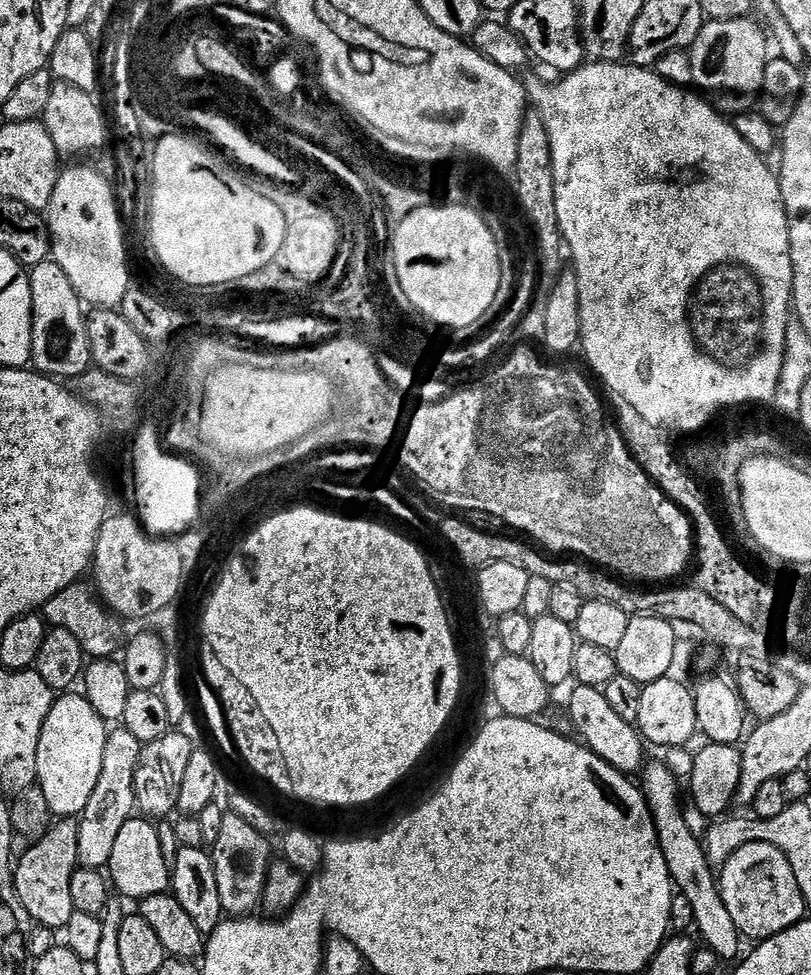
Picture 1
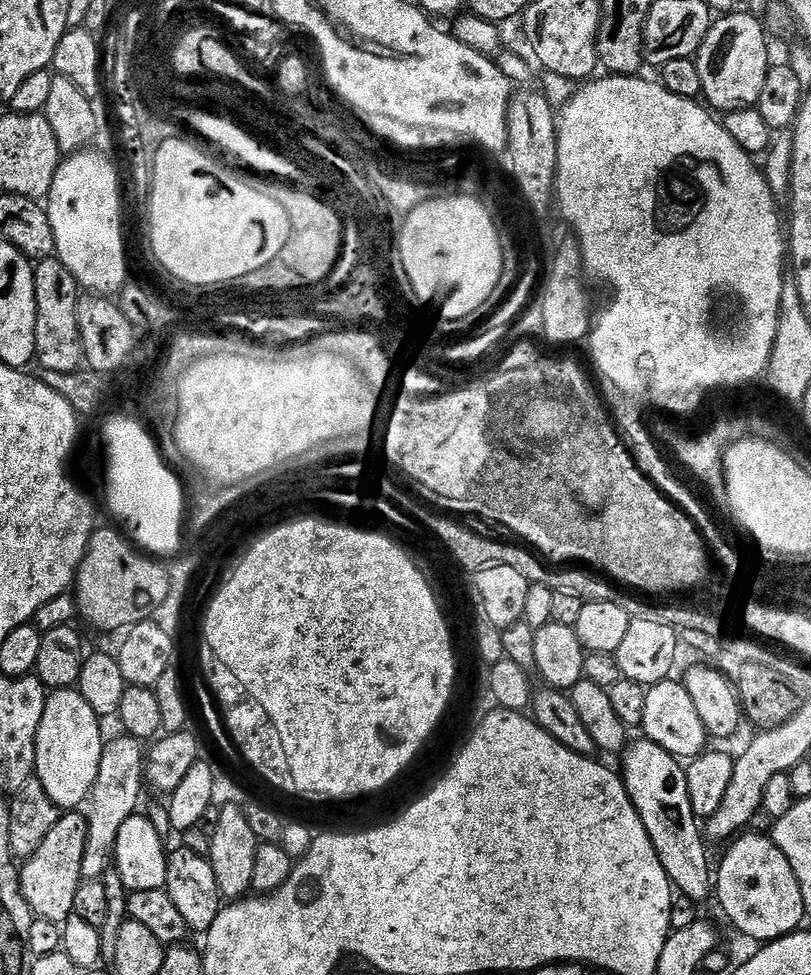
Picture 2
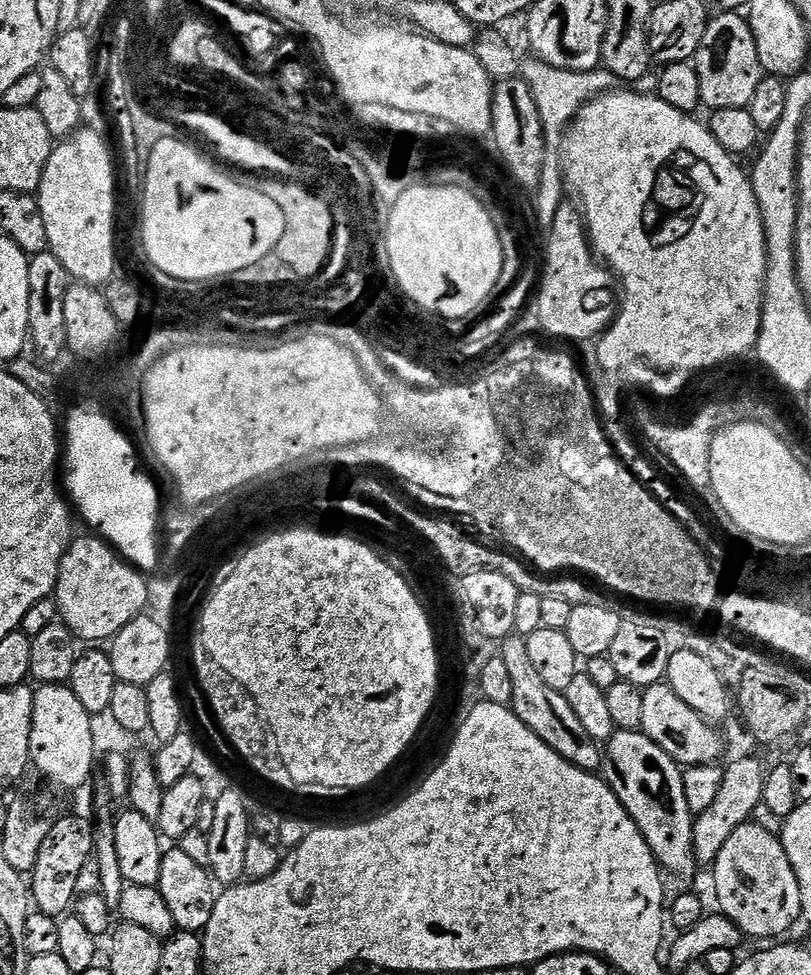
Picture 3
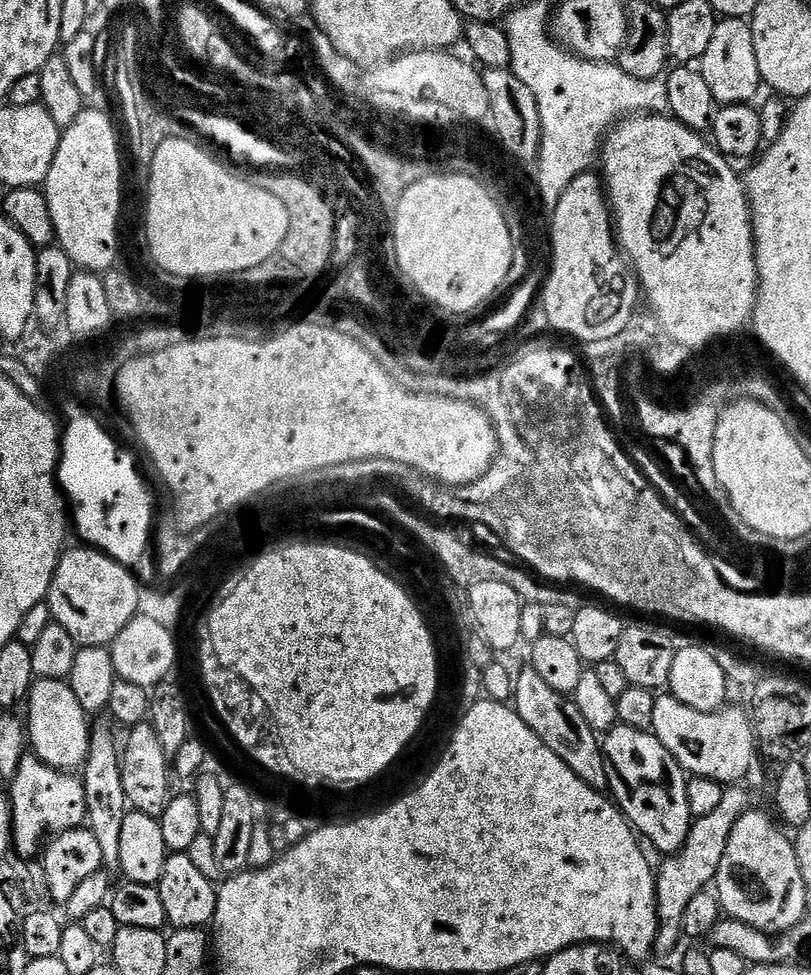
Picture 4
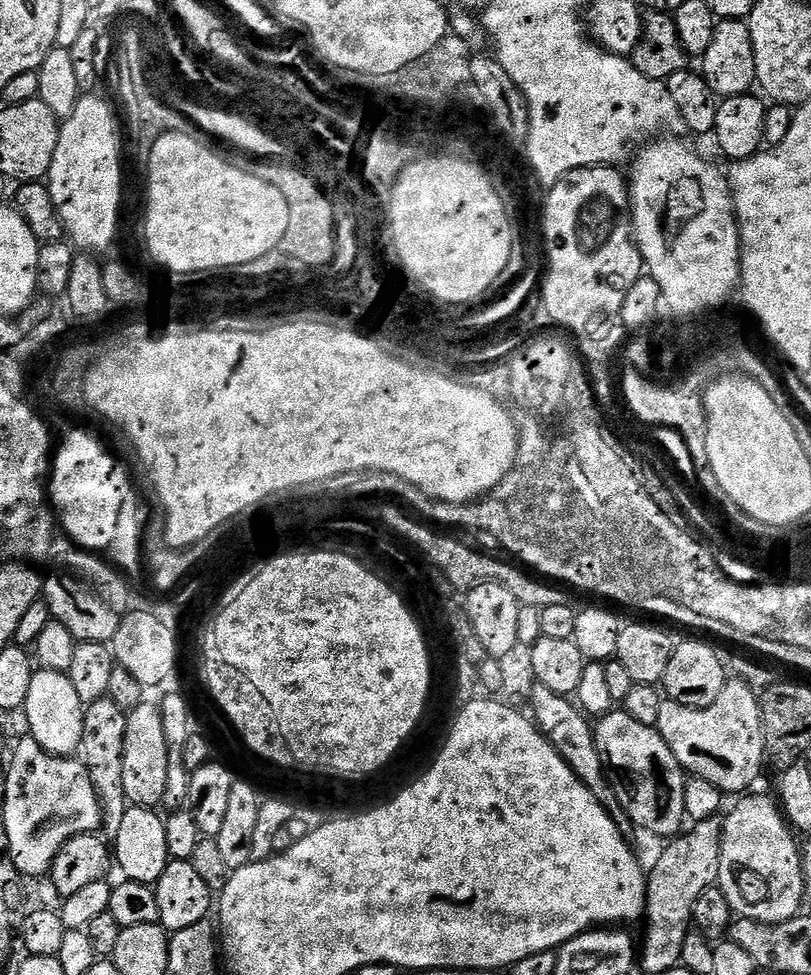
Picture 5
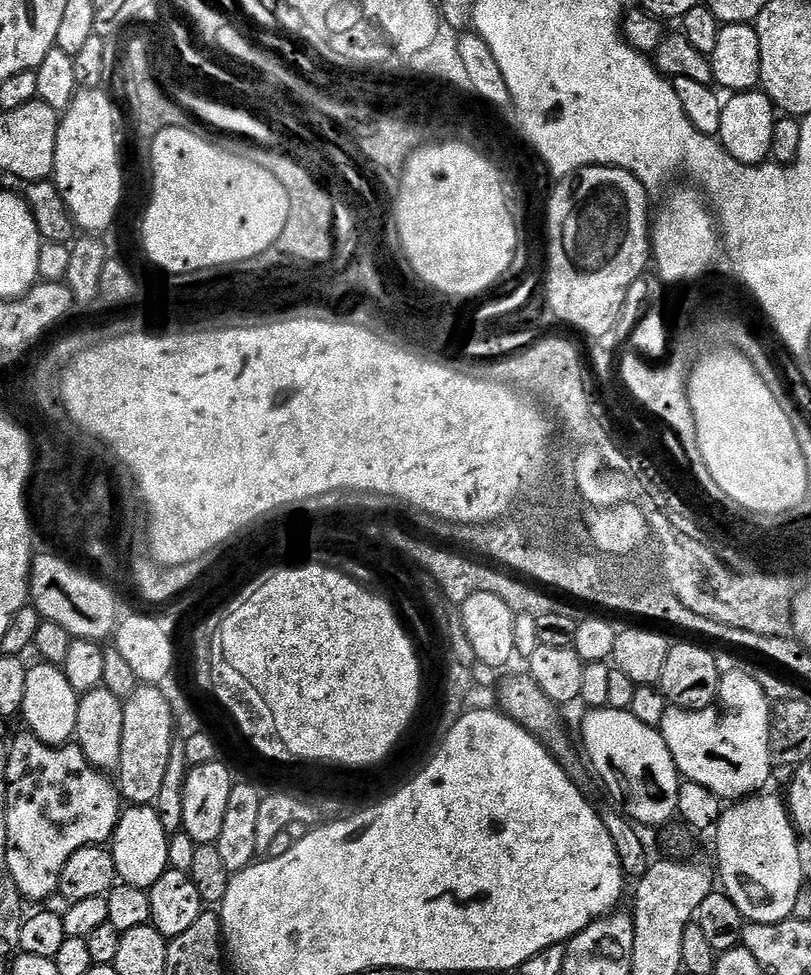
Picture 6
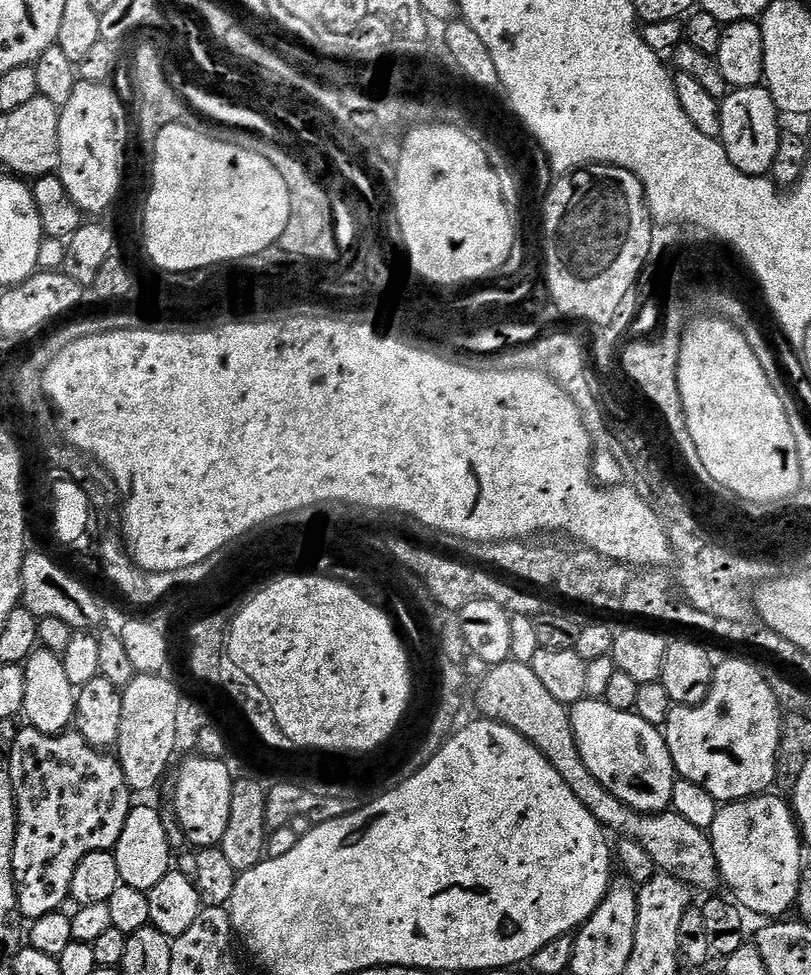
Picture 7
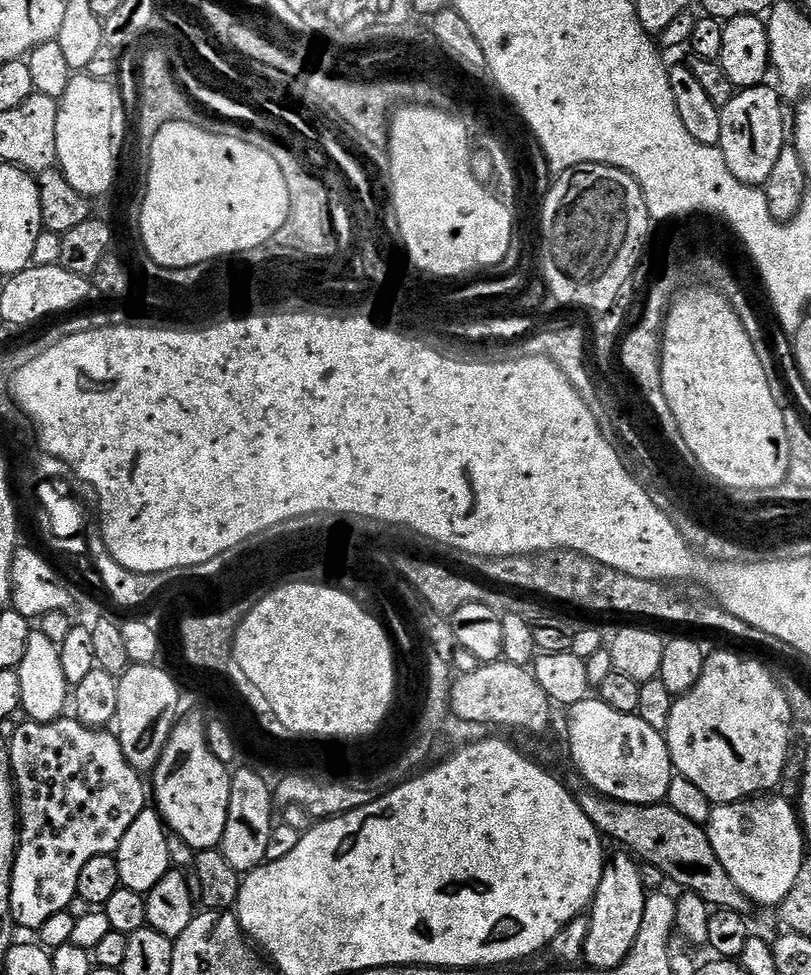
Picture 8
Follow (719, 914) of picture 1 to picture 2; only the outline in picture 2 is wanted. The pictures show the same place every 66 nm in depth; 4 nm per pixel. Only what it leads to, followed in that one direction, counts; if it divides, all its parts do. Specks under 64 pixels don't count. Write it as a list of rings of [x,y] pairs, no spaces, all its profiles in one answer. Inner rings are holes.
[[[639,739],[633,744],[631,741],[622,753],[624,785],[642,818],[642,826],[646,826],[646,834],[650,834],[650,842],[654,842],[654,850],[673,889],[681,897],[701,902],[713,895],[714,868],[708,865],[709,845],[701,821],[690,806],[685,765],[653,740]]]

